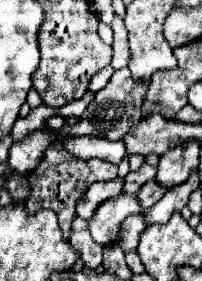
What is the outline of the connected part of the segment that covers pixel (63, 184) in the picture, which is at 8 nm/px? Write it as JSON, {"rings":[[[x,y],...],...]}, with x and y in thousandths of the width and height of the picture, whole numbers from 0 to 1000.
{"rings":[[[282,502],[233,523],[223,559],[183,587],[183,601],[134,623],[153,680],[144,680],[144,701],[124,708],[124,744],[144,765],[193,758],[203,744],[272,751],[282,779],[292,779],[292,808],[312,815],[312,843],[342,851],[351,794],[381,772],[371,737],[381,737],[391,708],[421,694],[421,680],[441,673],[441,658],[470,644],[550,644],[569,630],[579,630],[579,587],[550,587],[500,566],[431,566],[431,573],[391,566],[361,544],[312,537],[302,502]]]}

